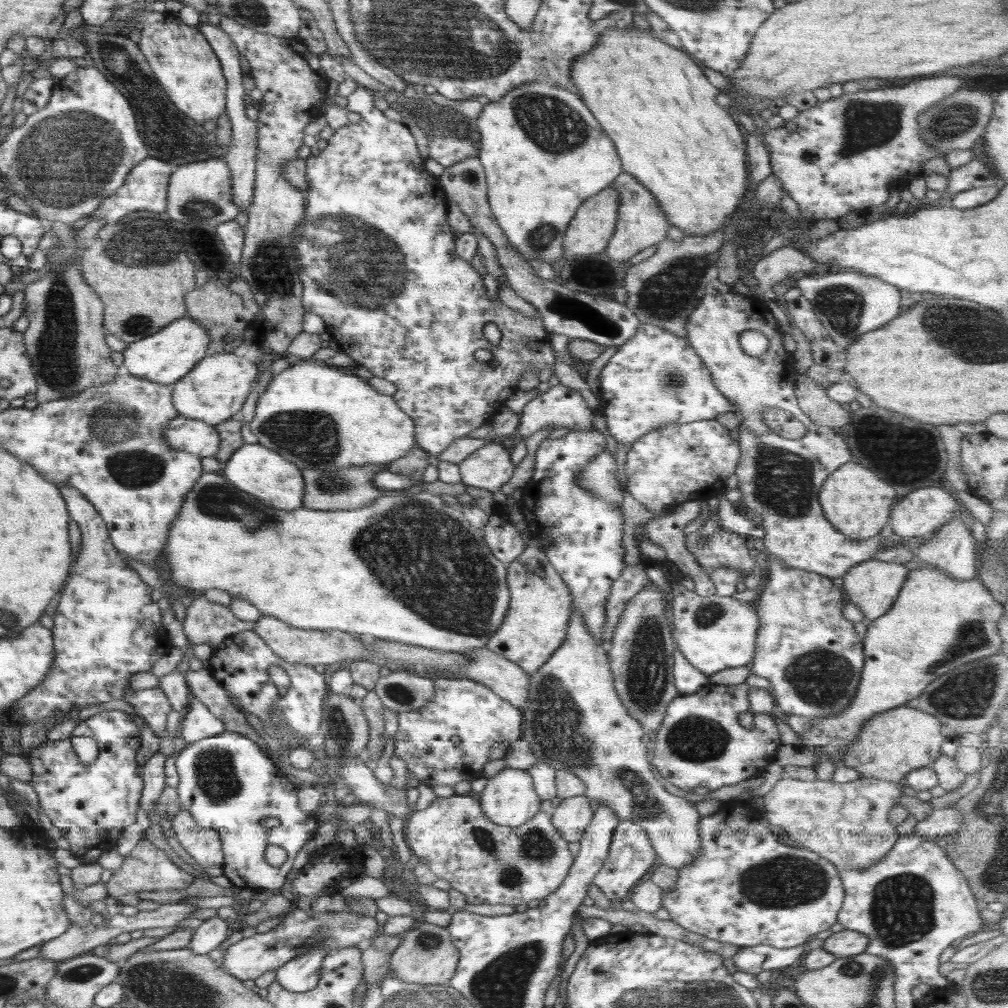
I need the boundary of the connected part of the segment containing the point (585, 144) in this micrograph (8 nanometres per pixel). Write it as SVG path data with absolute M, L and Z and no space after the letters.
M544 79L541 81L525 82L510 92L507 92L502 98L497 101L490 101L483 106L483 111L477 116L473 122L474 131L478 143L478 158L483 166L486 182L487 182L487 195L490 212L496 221L504 236L508 238L508 242L516 247L524 260L530 265L530 260L540 260L546 264L554 264L560 261L563 256L566 256L566 250L563 249L564 232L568 228L570 221L576 215L576 211L580 204L584 203L590 197L598 194L604 190L611 182L623 172L621 168L621 160L619 159L615 144L612 139L604 132L601 124L595 119L591 110L583 103L583 100L573 92L566 90L564 87L558 86L554 81Z

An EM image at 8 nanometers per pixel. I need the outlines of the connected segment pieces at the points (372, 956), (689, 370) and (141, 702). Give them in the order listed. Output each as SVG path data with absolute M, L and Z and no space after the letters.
M381 934L361 951L363 978L367 985L374 984L387 976L390 957L401 943L402 934L388 936Z
M639 324L638 333L632 341L618 347L600 374L601 403L598 413L605 417L608 430L627 449L632 443L651 430L668 426L683 425L699 420L712 420L719 414L736 413L737 408L716 387L711 372L695 353L687 338L680 338L650 324Z
M160 688L138 690L124 696L124 701L130 702L136 715L139 715L159 738L159 734L167 727L167 716L173 710L164 692Z

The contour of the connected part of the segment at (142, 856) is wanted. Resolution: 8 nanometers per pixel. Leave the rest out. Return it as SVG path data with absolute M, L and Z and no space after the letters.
M142 838L134 849L124 857L121 867L112 873L106 886L109 896L118 899L124 905L130 904L130 906L136 906L139 912L152 911L156 910L161 903L140 899L137 895L138 892L182 890L190 886L192 877L182 868L178 868L168 858L166 851L156 847L148 839Z

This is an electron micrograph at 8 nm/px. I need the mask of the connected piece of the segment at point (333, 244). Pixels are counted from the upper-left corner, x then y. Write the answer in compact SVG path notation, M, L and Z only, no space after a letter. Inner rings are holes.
M358 85L356 87L356 90L352 92L352 94L349 94L347 96L348 104L345 106L348 111L350 112L357 112L362 116L362 121L360 123L351 123L343 126L342 130L336 130L334 134L331 136L329 140L327 140L327 146L326 148L320 150L320 154L317 156L309 155L305 159L306 163L306 172L305 177L308 181L308 188L304 193L306 193L306 214L304 214L304 217L306 219L300 223L300 226L296 226L296 230L292 232L292 240L296 241L296 248L293 253L298 259L298 262L296 262L296 265L298 265L300 270L300 281L303 285L303 295L301 298L303 307L305 312L311 312L312 314L317 314L320 316L320 318L324 319L324 324L326 325L325 330L327 332L330 332L330 334L333 337L333 345L337 348L337 350L341 351L344 354L347 354L352 360L356 362L358 366L366 366L368 370L372 370L374 372L375 376L379 376L380 378L385 378L386 380L389 380L390 382L393 382L397 386L397 391L393 394L393 398L396 401L396 404L404 410L410 418L412 418L413 423L415 424L415 444L416 446L420 447L422 450L425 450L426 452L429 452L431 455L436 456L438 458L438 454L441 452L444 452L448 448L448 446L451 445L451 442L462 437L466 437L466 434L470 432L471 430L474 430L475 428L480 428L482 424L486 423L488 420L494 418L502 408L506 408L506 400L508 400L512 395L516 394L518 390L518 380L520 380L522 374L524 372L530 372L530 370L534 370L534 372L539 372L542 370L542 368L551 368L551 370L555 370L554 367L554 356L555 352L551 346L551 338L550 335L546 332L543 320L539 317L536 319L524 316L520 311L514 310L511 306L508 306L506 302L504 302L502 299L495 303L487 293L487 290L485 289L485 284L483 283L483 279L480 278L480 274L472 268L470 261L465 263L463 260L460 260L458 258L459 256L455 253L455 246L454 246L454 240L456 238L456 235L452 231L452 229L449 227L449 222L447 221L446 214L446 206L448 203L448 200L445 198L445 192L444 190L440 189L440 186L438 186L438 180L437 178L432 175L428 170L426 170L425 167L425 159L418 153L418 149L416 148L416 141L414 140L414 137L412 136L412 133L410 133L410 129L406 125L404 125L402 122L394 122L392 120L389 120L387 117L383 115L383 112L379 109L376 109L373 105L373 96L374 93L367 89L366 87L362 87L361 85ZM392 296L396 296L396 306L392 306L390 302L386 302L386 300L390 300ZM488 322L494 322L496 326L500 329L500 332L502 333L502 337L500 340L500 343L498 346L492 345L486 338L484 338L484 334L482 329ZM480 349L486 349L492 352L494 355L493 358L490 361L487 362L481 362L476 361L474 357L474 353Z

